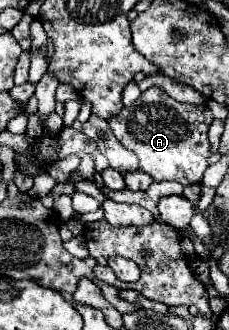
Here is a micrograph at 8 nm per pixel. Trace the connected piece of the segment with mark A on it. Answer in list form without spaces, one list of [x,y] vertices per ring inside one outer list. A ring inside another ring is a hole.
[[[151,87],[135,105],[109,117],[109,127],[115,137],[139,157],[139,169],[155,181],[177,181],[181,185],[191,185],[201,183],[203,173],[209,167],[211,143],[207,139],[207,127],[211,121],[213,113],[207,105],[179,103],[161,87]]]

